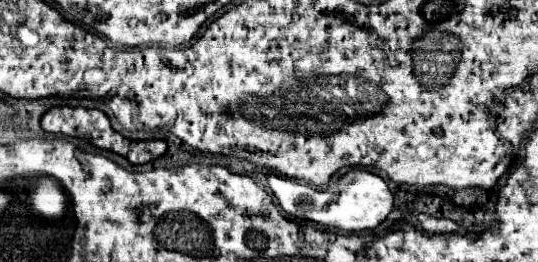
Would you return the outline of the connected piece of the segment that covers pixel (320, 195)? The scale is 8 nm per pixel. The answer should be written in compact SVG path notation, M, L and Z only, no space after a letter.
M350 169L328 189L312 189L304 183L298 183L294 179L274 175L274 173L266 173L266 179L268 179L270 189L276 195L280 207L288 215L306 219L306 221L314 221L314 223L330 227L330 229L342 229L342 231L374 229L388 217L388 213L392 211L392 205L394 205L394 197L392 197L392 191L388 189L386 181L366 169Z

